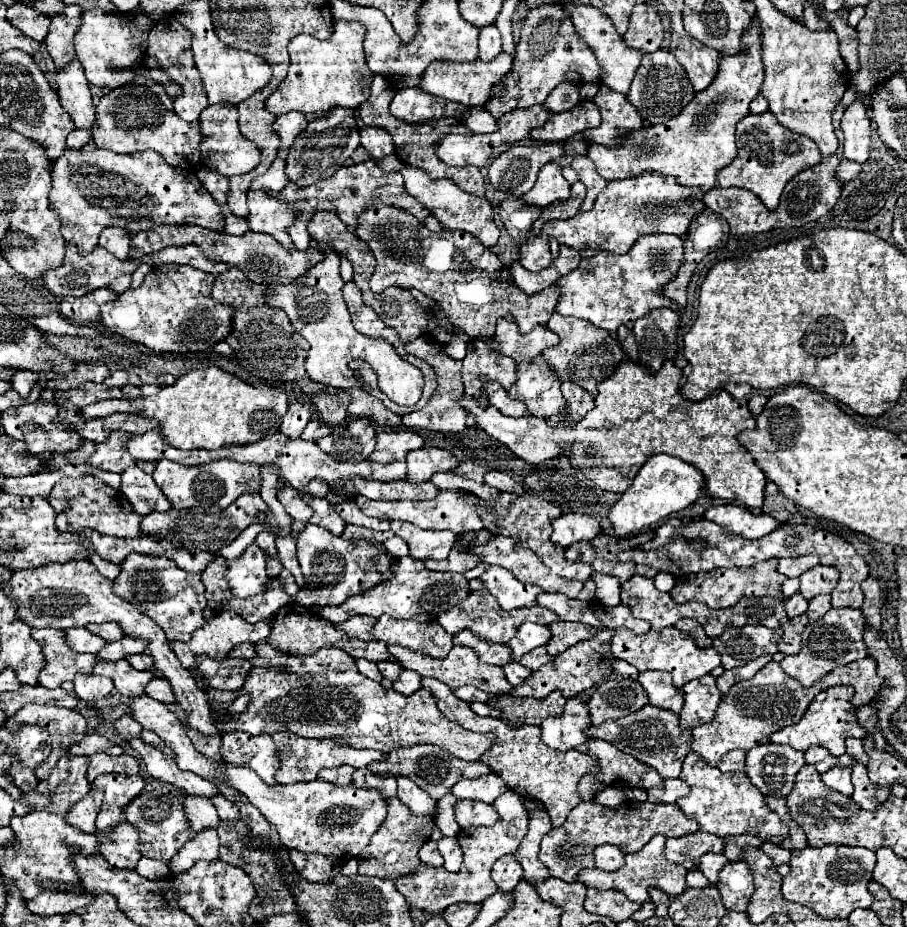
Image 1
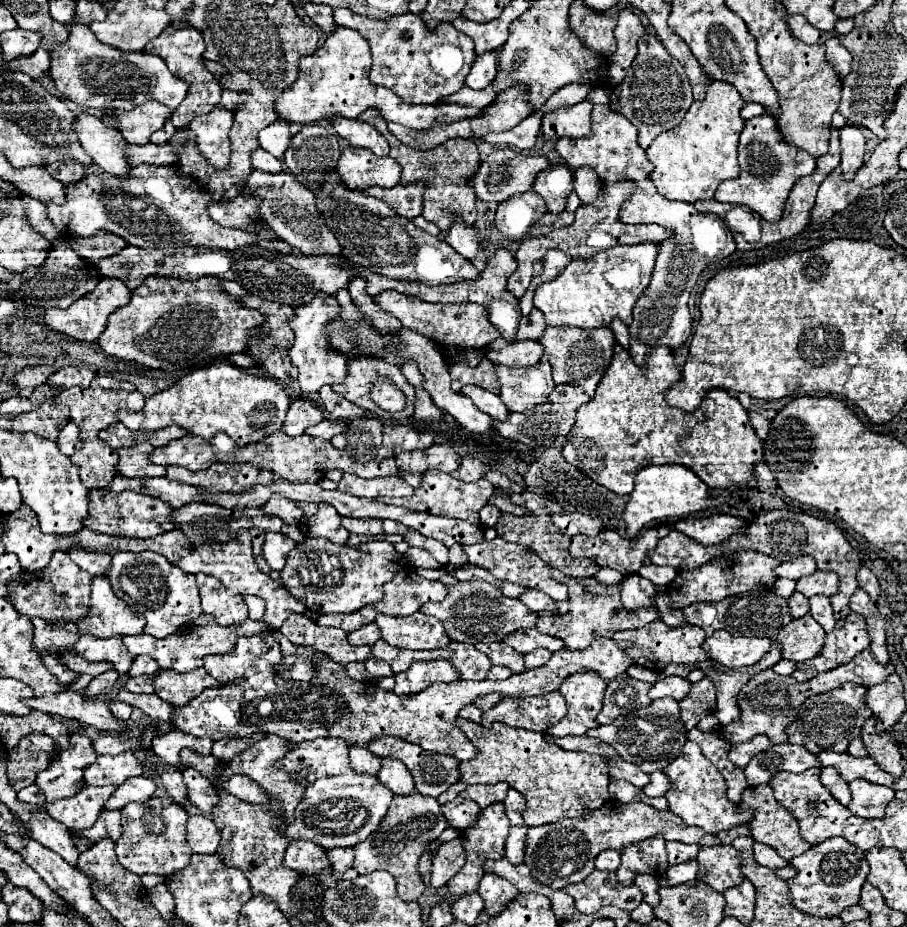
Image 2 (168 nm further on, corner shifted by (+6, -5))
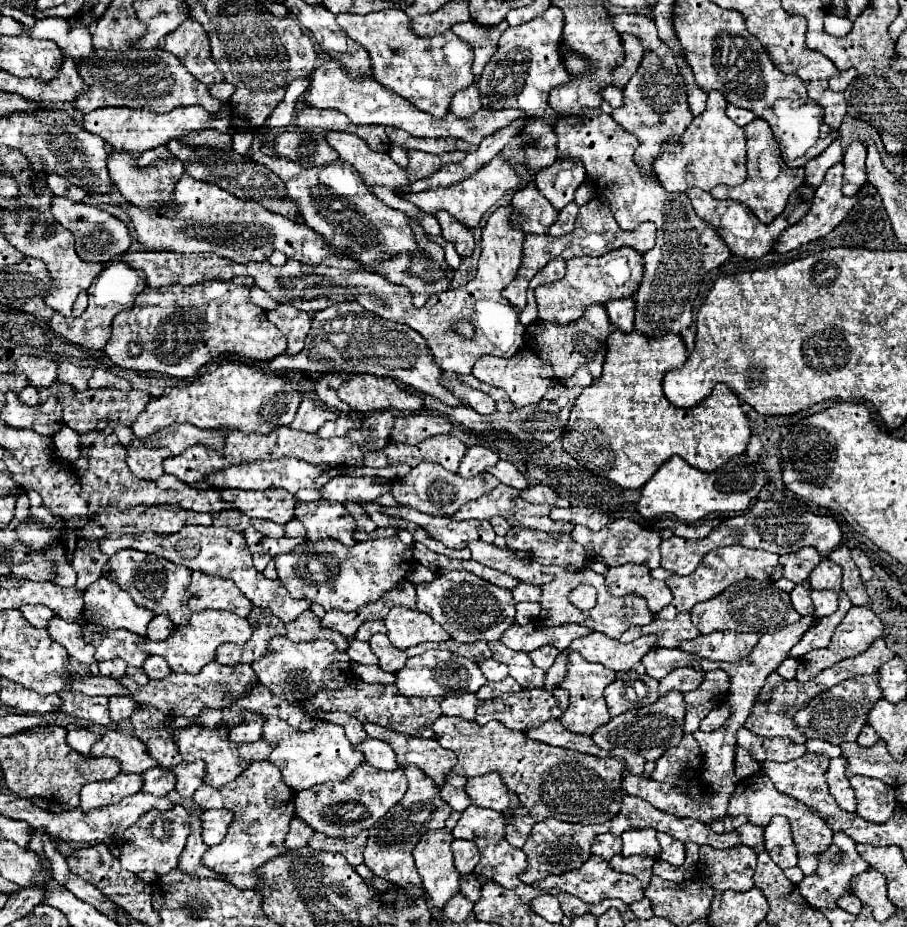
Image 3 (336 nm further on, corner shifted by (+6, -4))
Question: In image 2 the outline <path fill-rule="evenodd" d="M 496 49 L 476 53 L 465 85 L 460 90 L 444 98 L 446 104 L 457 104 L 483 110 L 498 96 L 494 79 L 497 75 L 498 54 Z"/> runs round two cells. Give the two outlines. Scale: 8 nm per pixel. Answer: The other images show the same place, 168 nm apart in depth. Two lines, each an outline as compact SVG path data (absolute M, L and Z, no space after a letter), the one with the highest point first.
M489 49L483 53L476 53L465 85L475 90L485 89L489 84L494 83L497 75L498 54L496 49Z
M494 83L489 84L485 89L475 90L464 85L460 90L444 98L446 104L457 104L458 106L465 106L470 108L476 108L483 110L492 104L495 98L497 98L498 92Z

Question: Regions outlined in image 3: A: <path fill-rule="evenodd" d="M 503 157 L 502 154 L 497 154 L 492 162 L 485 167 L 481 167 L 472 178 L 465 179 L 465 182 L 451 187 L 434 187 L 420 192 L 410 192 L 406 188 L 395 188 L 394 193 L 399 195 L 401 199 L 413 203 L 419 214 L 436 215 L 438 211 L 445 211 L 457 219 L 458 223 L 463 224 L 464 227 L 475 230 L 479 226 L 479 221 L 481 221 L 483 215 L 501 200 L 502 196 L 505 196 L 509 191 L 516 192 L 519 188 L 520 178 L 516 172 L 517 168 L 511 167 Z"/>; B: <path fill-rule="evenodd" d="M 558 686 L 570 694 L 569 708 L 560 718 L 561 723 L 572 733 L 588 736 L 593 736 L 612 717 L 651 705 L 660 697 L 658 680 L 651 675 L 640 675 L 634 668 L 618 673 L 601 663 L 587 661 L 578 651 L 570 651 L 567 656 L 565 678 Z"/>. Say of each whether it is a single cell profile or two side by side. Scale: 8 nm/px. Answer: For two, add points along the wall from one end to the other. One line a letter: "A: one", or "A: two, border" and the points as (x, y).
A: one
B: two, border (619, 673), (603, 690), (604, 703), (612, 716)

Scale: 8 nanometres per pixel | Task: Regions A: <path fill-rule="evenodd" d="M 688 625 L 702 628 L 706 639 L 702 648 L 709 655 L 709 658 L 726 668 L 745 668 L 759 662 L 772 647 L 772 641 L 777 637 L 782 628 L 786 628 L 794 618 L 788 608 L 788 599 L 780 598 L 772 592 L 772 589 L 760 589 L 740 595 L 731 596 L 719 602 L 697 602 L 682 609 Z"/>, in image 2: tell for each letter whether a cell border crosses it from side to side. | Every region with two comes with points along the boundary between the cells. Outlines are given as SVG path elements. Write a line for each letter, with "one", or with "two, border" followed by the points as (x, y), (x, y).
A: two, border (706, 637), (716, 629), (724, 629), (736, 636), (768, 637), (772, 640)

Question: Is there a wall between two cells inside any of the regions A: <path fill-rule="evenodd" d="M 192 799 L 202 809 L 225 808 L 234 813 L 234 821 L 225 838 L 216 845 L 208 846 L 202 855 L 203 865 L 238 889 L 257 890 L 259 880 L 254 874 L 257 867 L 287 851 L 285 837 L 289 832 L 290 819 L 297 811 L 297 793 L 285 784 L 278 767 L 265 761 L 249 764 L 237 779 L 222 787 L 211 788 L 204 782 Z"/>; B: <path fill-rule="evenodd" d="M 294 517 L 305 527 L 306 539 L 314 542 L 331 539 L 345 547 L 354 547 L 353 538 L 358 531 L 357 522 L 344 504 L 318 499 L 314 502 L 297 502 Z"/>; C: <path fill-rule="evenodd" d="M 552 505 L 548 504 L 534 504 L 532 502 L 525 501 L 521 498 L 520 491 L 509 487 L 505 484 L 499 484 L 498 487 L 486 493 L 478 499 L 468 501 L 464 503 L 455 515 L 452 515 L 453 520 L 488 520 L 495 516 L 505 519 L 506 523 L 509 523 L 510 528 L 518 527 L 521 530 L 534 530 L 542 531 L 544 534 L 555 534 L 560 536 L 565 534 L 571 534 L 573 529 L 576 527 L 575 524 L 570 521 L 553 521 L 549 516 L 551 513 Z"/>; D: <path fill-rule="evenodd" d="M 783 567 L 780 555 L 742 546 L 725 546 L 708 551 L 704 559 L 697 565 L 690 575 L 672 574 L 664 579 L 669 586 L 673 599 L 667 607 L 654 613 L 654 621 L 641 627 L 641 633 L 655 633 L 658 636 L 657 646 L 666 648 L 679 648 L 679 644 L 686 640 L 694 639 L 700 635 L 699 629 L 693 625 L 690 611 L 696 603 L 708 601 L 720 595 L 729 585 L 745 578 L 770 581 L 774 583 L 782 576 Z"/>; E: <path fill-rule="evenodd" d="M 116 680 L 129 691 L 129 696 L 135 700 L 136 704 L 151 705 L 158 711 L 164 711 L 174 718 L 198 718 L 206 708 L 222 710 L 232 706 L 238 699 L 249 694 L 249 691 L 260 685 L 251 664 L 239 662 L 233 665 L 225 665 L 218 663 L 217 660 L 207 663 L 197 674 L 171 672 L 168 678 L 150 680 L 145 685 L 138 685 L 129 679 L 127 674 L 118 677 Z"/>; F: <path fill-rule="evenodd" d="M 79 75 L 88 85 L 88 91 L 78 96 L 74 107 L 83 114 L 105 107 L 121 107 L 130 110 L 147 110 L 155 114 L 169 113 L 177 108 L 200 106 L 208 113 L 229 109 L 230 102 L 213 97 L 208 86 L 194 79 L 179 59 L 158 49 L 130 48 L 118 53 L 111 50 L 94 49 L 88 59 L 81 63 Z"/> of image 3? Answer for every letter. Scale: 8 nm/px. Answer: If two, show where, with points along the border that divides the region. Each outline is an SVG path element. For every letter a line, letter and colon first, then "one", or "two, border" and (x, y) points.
A: one
B: one
C: one
D: two, border (689, 612), (679, 612), (671, 619), (654, 620)
E: one
F: one

